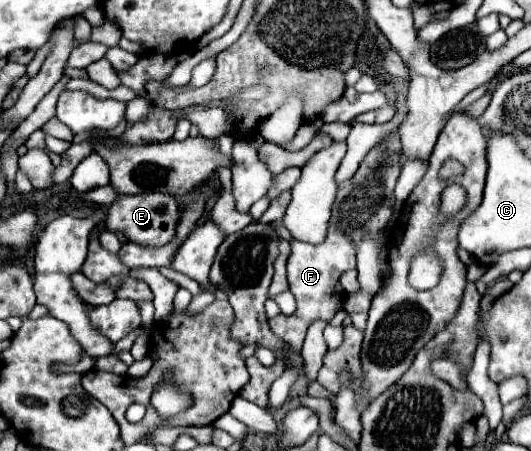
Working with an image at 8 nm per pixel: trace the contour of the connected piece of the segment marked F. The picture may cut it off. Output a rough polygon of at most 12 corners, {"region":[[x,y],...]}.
{"region":[[330,221],[324,243],[290,241],[292,315],[268,319],[290,353],[308,325],[332,321],[356,269],[352,239]]}

